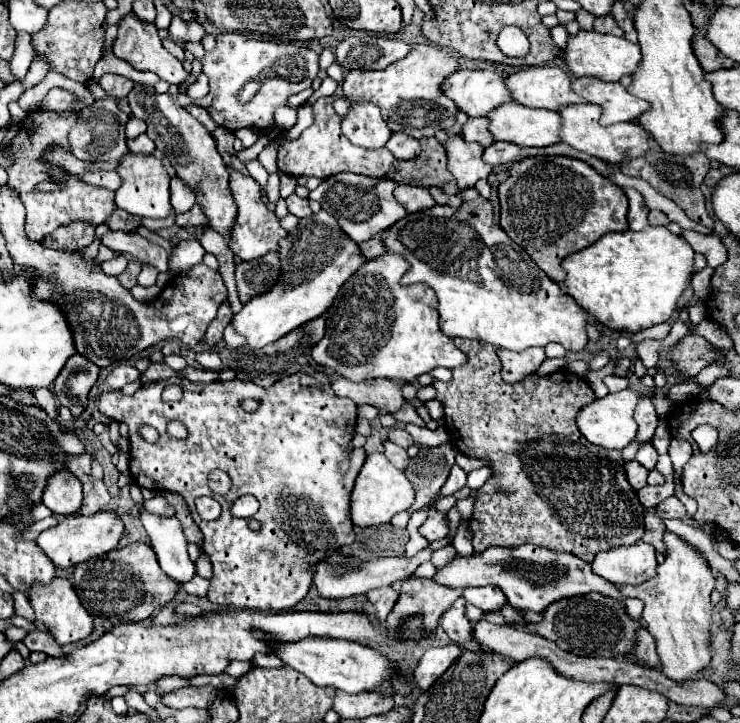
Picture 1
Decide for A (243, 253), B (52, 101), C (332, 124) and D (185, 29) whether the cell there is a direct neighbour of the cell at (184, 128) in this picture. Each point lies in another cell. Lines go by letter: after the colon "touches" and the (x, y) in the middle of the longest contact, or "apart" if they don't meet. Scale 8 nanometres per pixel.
A: touches (234, 202)
B: apart
C: apart
D: apart

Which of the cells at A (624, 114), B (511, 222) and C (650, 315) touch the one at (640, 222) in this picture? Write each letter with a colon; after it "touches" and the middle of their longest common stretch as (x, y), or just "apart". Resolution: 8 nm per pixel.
A: apart
B: touches (628, 208)
C: touches (639, 230)

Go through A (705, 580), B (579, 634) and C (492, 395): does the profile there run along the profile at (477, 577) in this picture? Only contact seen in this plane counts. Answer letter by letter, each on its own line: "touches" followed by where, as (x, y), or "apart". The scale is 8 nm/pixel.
A: touches (620, 592)
B: touches (583, 594)
C: touches (538, 546)

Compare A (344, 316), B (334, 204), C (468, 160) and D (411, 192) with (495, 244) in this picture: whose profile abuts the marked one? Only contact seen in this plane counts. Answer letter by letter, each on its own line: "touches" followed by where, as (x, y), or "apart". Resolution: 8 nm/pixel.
A: touches (424, 284)
B: touches (395, 222)
C: touches (467, 188)
D: touches (422, 210)

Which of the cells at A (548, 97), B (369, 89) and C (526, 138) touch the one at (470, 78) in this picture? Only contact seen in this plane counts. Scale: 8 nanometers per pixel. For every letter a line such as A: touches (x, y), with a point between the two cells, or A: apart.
A: touches (509, 89)
B: touches (447, 94)
C: touches (498, 107)

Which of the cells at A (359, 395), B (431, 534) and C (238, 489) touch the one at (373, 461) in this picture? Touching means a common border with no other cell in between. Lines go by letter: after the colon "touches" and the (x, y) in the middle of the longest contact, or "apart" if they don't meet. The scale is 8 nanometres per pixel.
A: apart
B: apart
C: touches (352, 491)

